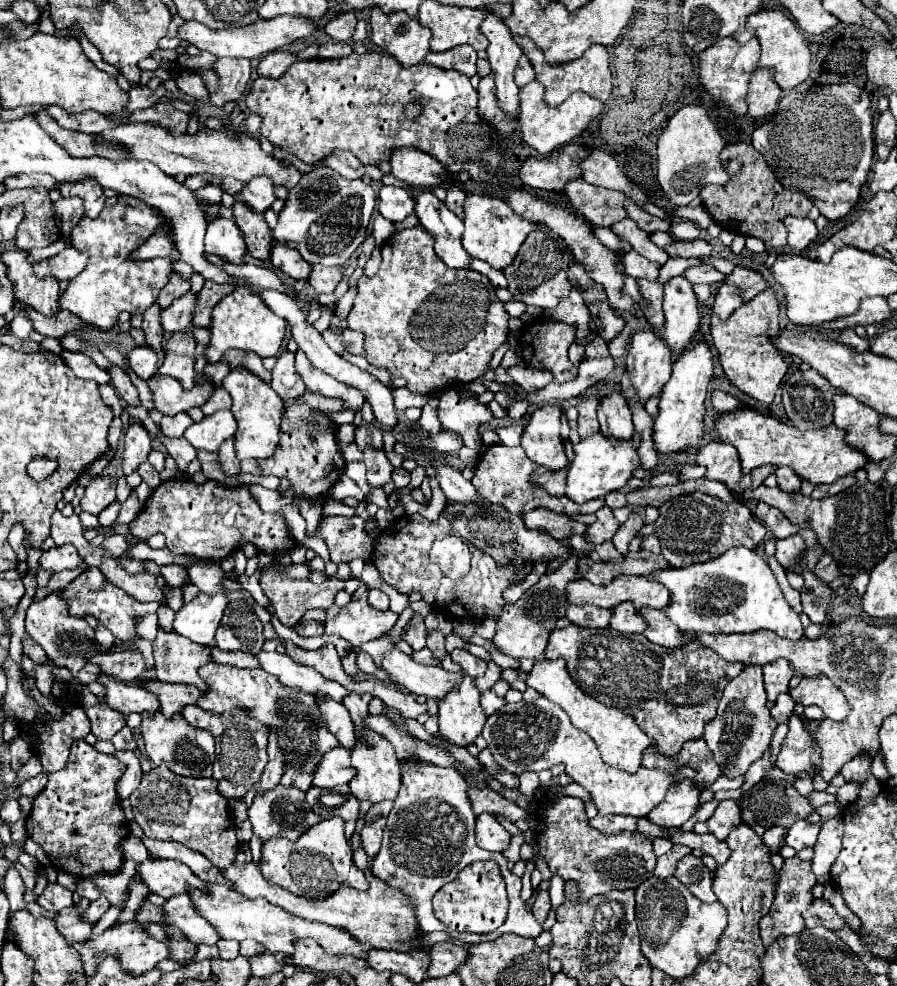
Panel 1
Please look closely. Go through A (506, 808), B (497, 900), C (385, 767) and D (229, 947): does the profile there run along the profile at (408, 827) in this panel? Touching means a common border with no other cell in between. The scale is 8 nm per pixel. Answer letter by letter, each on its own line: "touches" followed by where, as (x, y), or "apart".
A: touches (470, 801)
B: touches (506, 895)
C: touches (400, 779)
D: apart

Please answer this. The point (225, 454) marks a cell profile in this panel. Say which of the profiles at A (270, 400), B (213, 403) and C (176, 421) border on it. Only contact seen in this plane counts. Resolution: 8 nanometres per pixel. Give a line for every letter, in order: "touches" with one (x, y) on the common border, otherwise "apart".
A: touches (234, 449)
B: apart
C: apart

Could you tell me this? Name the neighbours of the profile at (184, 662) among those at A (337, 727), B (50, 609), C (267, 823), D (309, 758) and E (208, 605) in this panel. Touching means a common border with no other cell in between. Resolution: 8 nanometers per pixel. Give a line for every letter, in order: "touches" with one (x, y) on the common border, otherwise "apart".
A: apart
B: apart
C: apart
D: touches (203, 677)
E: touches (190, 640)

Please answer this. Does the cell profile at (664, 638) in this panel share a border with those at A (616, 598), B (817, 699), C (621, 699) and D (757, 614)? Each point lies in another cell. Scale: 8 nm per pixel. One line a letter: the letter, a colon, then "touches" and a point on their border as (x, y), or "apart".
A: touches (651, 608)
B: apart
C: touches (664, 646)
D: touches (676, 624)

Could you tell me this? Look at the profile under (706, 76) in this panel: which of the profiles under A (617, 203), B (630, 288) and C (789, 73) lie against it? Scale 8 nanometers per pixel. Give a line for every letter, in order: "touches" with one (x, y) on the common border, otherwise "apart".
A: apart
B: apart
C: touches (760, 48)

